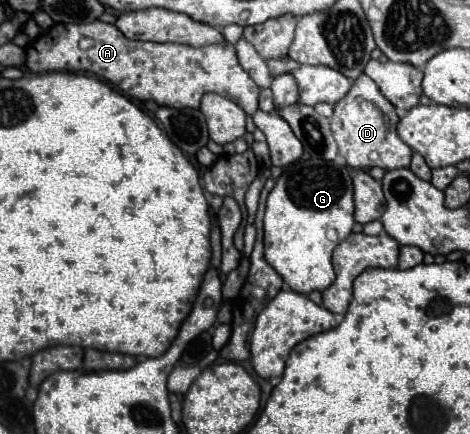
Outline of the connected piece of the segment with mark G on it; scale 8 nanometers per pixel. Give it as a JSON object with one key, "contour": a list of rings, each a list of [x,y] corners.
{"contour":[[[310,158],[306,162],[294,162],[276,180],[276,186],[268,194],[266,214],[264,214],[264,258],[284,282],[300,294],[310,294],[312,290],[326,290],[334,282],[332,250],[352,232],[354,226],[354,202],[352,202],[352,180],[346,166],[336,166],[334,162],[324,162]]]}

